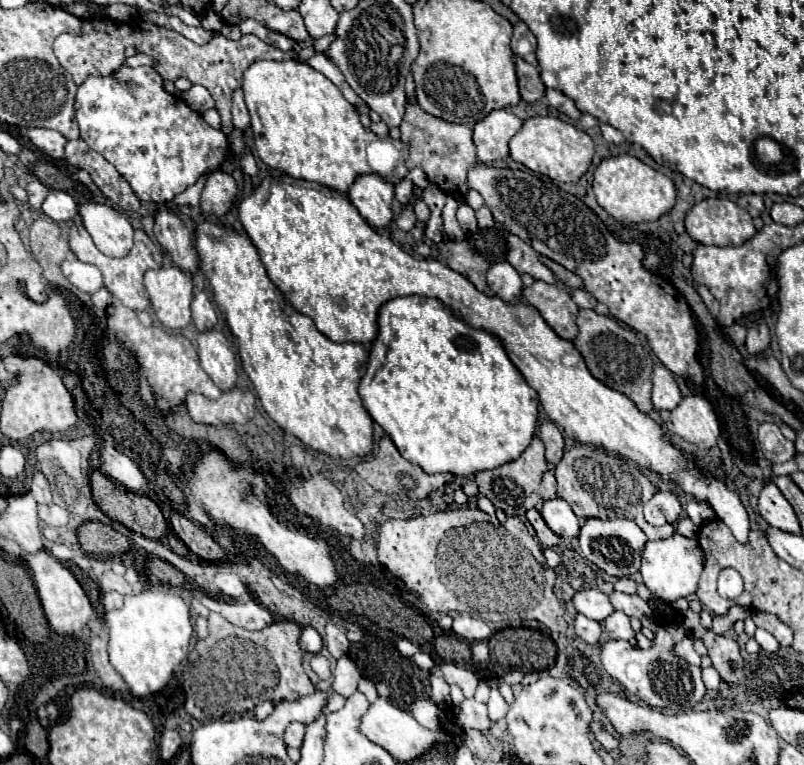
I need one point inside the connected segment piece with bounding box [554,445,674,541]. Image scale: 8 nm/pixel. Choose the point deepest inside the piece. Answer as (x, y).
(596, 483)

